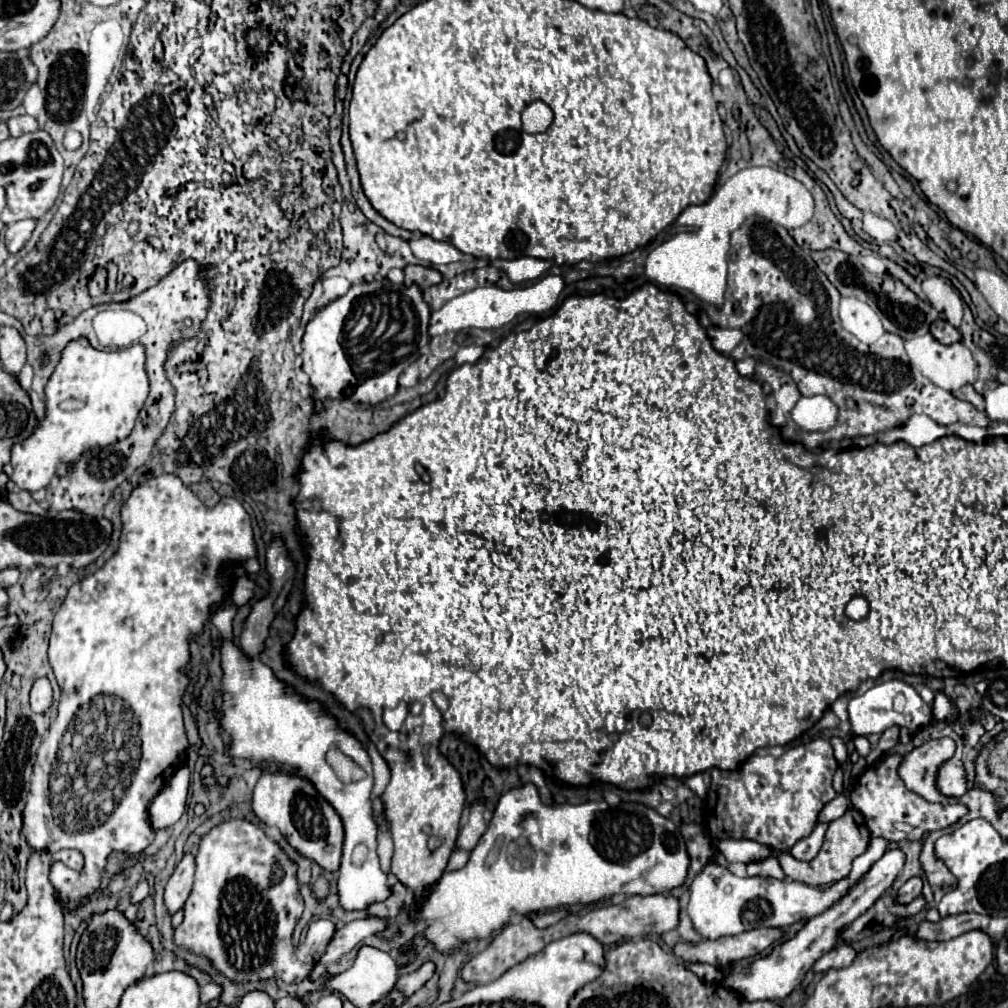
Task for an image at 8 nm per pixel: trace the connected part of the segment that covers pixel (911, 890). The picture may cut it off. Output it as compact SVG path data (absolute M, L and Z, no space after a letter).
M914 876L914 878L910 878L900 890L898 890L898 900L902 902L902 904L908 904L910 900L914 900L916 896L920 896L922 894L922 878L918 878L918 876Z

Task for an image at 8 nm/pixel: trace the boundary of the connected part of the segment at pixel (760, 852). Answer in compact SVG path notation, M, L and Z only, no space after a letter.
M722 840L722 856L726 862L758 862L772 854L770 848L764 848L762 844L756 844L754 840Z

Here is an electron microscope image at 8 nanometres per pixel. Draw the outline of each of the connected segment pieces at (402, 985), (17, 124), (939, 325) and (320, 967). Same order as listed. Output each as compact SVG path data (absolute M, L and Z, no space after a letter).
M426 962L418 972L412 972L408 974L406 978L398 978L398 984L396 988L404 994L404 996L412 996L416 990L420 990L434 974L434 964L432 962Z
M16 116L8 120L8 128L10 128L10 136L22 136L26 132L36 132L38 124L36 118L32 116Z
M936 320L936 322L932 324L930 332L932 332L932 336L934 336L936 340L940 340L942 344L952 344L952 342L958 342L958 340L960 340L960 332L958 332L952 324L948 324L946 320Z
M368 918L368 920L354 920L350 924L344 924L340 930L336 930L334 938L330 940L324 956L318 960L318 964L314 966L314 970L310 972L310 980L320 980L330 966L340 964L340 958L344 954L348 954L350 950L354 950L364 938L384 930L386 924L380 918Z

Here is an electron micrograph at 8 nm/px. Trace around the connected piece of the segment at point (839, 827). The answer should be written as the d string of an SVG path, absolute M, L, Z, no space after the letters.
M848 808L844 816L836 818L834 822L830 822L828 826L828 832L826 832L826 838L824 838L824 846L822 850L818 852L816 860L810 860L810 862L800 862L796 858L792 858L790 854L780 854L778 856L778 862L782 866L782 870L786 872L786 876L790 880L796 880L796 882L802 882L802 884L808 884L808 886L824 886L824 884L834 884L842 878L846 878L850 874L850 868L852 868L852 860L860 854L866 852L866 846L868 846L868 840L870 840L870 832L864 824L864 816L860 816L860 812L856 812L856 808Z

